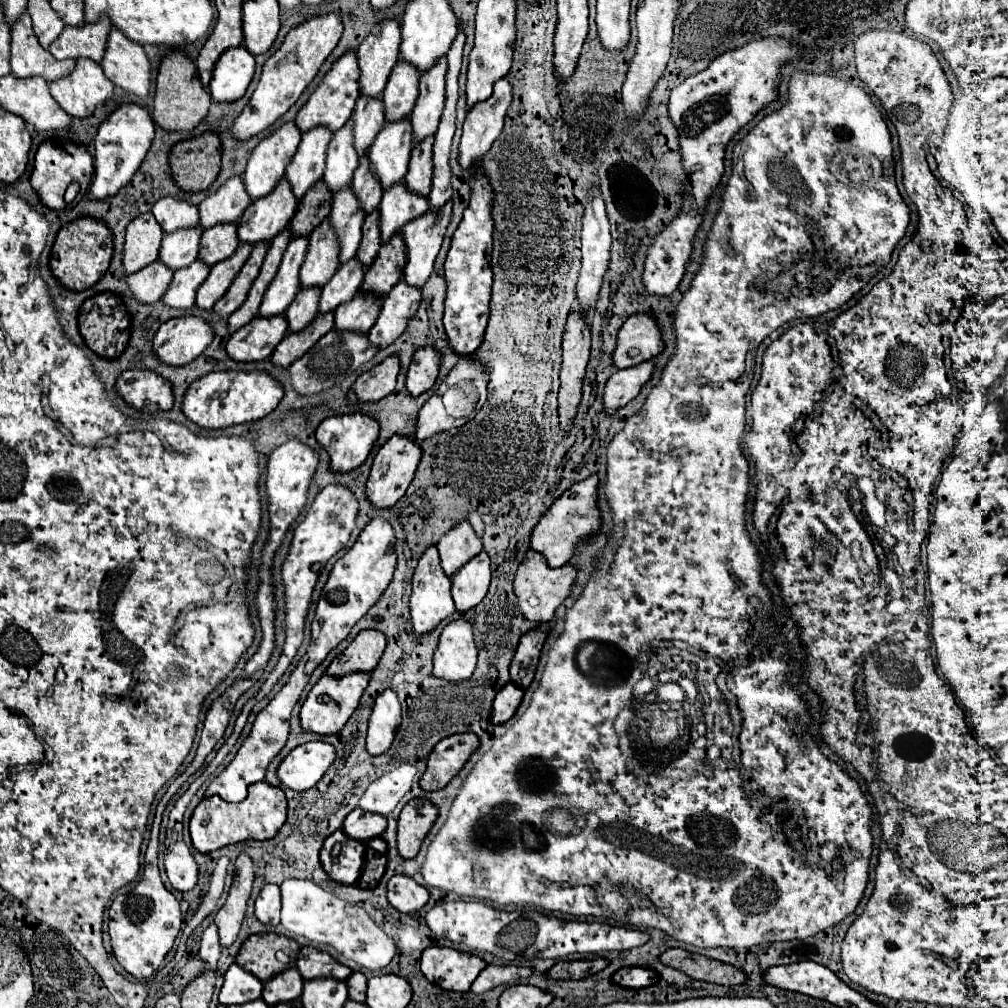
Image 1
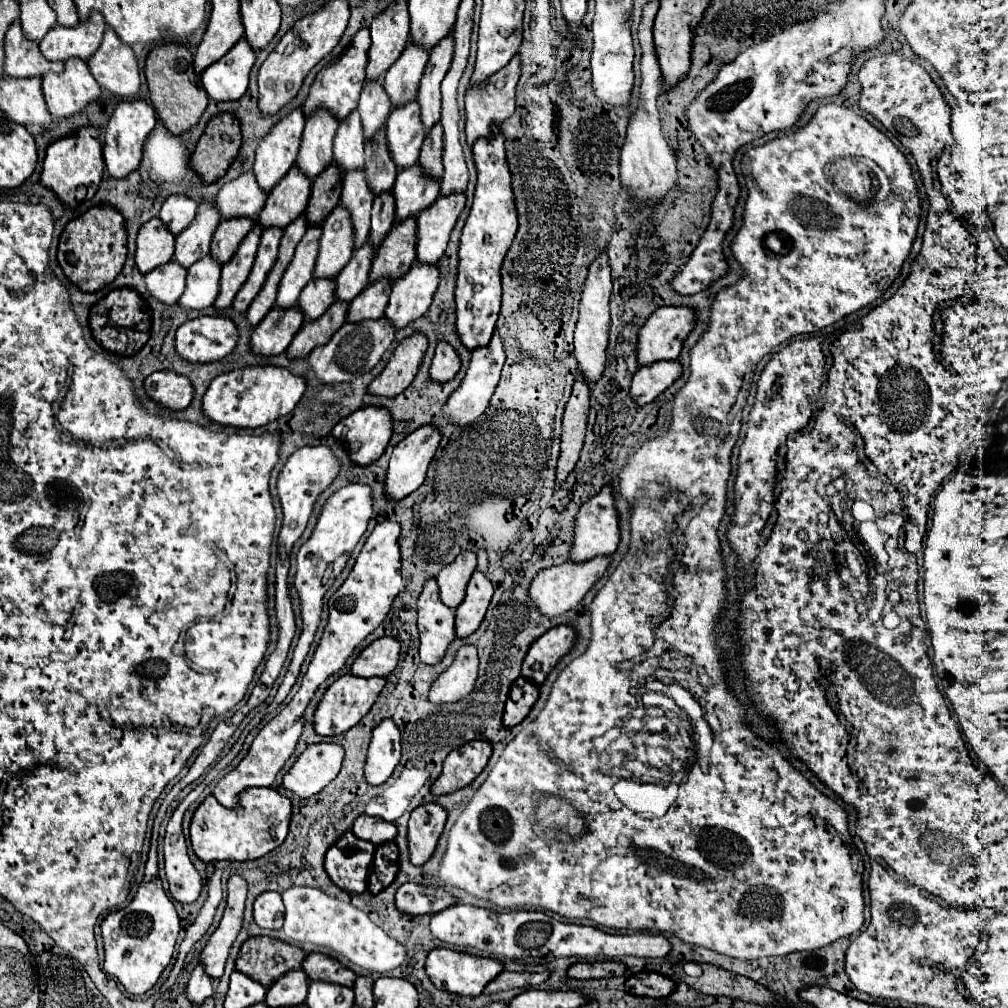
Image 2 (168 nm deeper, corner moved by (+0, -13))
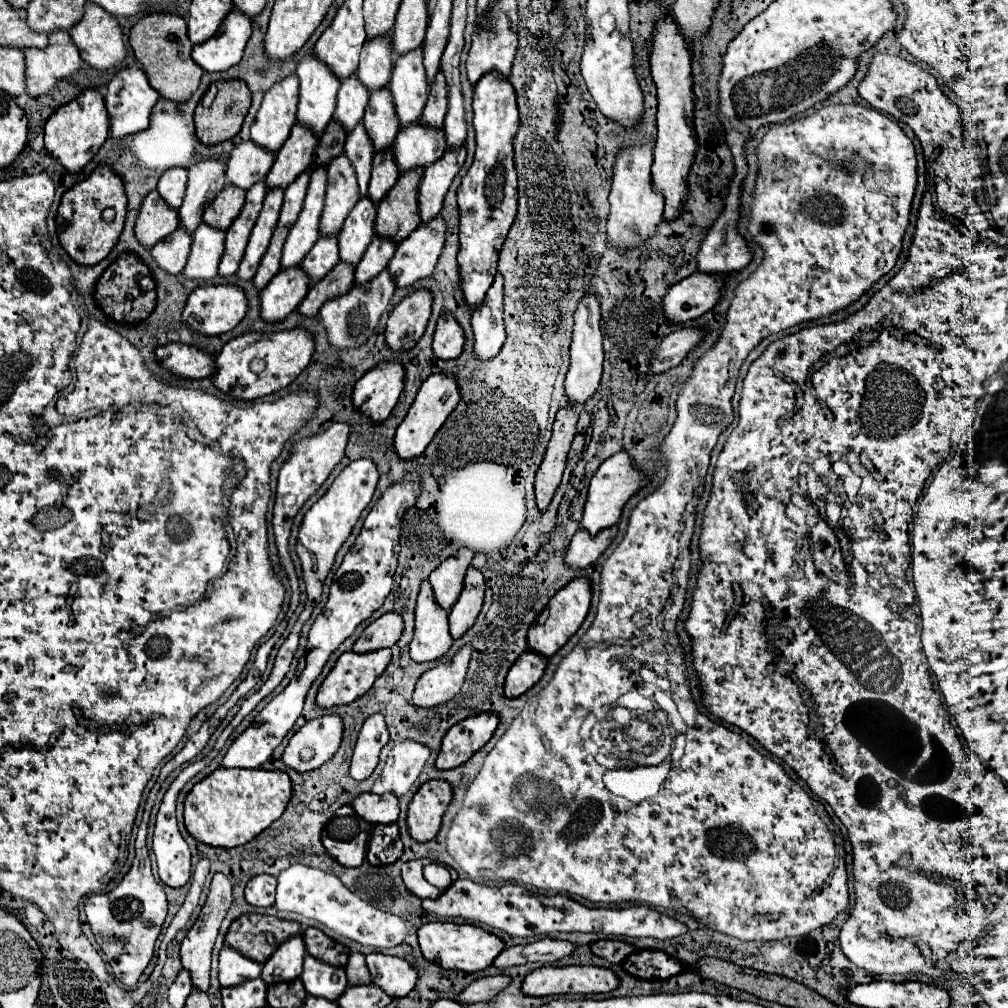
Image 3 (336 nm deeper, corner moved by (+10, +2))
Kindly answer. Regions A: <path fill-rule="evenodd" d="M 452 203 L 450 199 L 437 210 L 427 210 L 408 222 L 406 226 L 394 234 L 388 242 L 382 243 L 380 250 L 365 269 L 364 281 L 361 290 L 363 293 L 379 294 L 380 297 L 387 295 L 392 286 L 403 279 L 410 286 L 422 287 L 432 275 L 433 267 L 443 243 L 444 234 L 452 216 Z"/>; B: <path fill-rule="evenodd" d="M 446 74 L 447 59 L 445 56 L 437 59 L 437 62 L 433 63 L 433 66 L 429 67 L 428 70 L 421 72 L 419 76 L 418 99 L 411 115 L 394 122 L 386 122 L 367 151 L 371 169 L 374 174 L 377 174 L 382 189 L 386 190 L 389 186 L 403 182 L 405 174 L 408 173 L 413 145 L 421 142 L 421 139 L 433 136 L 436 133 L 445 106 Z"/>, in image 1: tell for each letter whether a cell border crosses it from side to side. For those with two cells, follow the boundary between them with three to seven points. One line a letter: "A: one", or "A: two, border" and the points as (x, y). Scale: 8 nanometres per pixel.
A: two, border (401, 231), (406, 250), (403, 278)
B: two, border (410, 115), (412, 136), (415, 142)

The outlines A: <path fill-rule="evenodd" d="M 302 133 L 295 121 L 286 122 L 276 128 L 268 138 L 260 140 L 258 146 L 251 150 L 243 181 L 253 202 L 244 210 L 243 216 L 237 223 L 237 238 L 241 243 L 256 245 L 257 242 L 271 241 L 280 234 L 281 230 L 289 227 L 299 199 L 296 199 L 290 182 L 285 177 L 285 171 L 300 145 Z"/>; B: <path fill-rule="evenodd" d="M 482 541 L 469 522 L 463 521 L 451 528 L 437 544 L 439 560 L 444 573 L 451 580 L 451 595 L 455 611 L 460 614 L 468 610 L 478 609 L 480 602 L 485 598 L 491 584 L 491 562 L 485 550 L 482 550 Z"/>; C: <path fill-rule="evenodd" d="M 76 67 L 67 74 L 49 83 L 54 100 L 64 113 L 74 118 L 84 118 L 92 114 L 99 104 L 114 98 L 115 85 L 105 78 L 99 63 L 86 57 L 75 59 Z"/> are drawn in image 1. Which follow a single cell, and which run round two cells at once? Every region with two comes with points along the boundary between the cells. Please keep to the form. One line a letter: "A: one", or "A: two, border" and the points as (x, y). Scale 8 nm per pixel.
A: two, border (284, 177), (268, 193), (252, 200)
B: two, border (482, 551), (466, 561), (450, 577)
C: one

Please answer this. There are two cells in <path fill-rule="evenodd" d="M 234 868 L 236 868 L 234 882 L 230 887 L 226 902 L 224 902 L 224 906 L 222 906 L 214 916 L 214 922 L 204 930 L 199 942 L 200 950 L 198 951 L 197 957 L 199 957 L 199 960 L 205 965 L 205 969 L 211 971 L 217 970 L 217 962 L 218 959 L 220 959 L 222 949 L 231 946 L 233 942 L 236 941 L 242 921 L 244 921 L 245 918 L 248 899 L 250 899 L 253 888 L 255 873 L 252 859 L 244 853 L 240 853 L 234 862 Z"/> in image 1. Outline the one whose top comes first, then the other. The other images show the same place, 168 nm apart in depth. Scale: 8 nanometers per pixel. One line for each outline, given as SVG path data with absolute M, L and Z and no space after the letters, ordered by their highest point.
M240 853L234 862L234 882L224 902L224 906L217 911L214 922L219 934L220 946L227 948L236 941L245 918L248 899L250 899L255 878L252 859Z
M215 923L210 924L204 930L199 943L200 950L197 957L205 965L205 969L216 971L217 962L220 959L223 947L220 946L219 934Z

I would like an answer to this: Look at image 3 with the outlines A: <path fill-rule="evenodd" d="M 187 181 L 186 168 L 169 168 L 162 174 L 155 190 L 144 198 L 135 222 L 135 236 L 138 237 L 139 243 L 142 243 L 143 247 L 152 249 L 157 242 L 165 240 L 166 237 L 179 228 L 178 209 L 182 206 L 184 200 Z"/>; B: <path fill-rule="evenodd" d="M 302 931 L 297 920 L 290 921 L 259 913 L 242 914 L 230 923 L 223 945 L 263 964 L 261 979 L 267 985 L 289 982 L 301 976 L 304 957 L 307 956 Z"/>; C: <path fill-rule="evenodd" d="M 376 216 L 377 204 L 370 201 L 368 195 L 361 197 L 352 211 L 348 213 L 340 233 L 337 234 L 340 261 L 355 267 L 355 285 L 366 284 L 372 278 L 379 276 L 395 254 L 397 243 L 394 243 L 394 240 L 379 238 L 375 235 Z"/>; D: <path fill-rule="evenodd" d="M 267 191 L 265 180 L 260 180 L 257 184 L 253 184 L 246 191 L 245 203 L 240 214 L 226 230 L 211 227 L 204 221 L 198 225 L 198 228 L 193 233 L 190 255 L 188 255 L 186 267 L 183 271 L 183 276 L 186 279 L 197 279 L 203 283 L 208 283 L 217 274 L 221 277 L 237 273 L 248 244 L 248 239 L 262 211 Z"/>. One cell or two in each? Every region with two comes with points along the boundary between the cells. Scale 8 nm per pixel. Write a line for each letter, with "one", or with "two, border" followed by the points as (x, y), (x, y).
A: two, border (155, 189), (168, 204), (177, 209)
B: two, border (301, 932), (286, 939), (263, 963)
C: two, border (374, 234), (364, 250), (355, 266)
D: two, border (226, 230), (224, 250), (217, 269), (219, 273)

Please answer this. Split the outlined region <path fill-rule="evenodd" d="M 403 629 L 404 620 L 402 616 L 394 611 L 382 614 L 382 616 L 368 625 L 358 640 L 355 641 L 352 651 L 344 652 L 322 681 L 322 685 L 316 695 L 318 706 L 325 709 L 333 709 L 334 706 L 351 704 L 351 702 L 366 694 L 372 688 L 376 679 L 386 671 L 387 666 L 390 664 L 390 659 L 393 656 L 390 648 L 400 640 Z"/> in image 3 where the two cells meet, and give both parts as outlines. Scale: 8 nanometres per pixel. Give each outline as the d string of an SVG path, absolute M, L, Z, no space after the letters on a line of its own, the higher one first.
M392 611L382 614L362 632L352 651L362 654L380 648L391 648L400 640L403 629L404 620L398 613Z
M380 648L380 650L363 652L362 654L353 651L344 652L322 681L322 685L316 695L318 706L325 709L333 709L334 706L351 704L351 702L366 694L372 688L376 679L386 671L392 656L393 652L390 648Z

